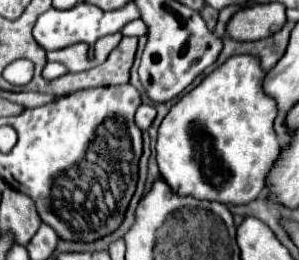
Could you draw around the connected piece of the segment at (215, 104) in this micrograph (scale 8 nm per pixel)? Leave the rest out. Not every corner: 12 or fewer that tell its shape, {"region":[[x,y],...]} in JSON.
{"region":[[232,56],[170,108],[160,174],[222,204],[280,154],[260,58]]}

